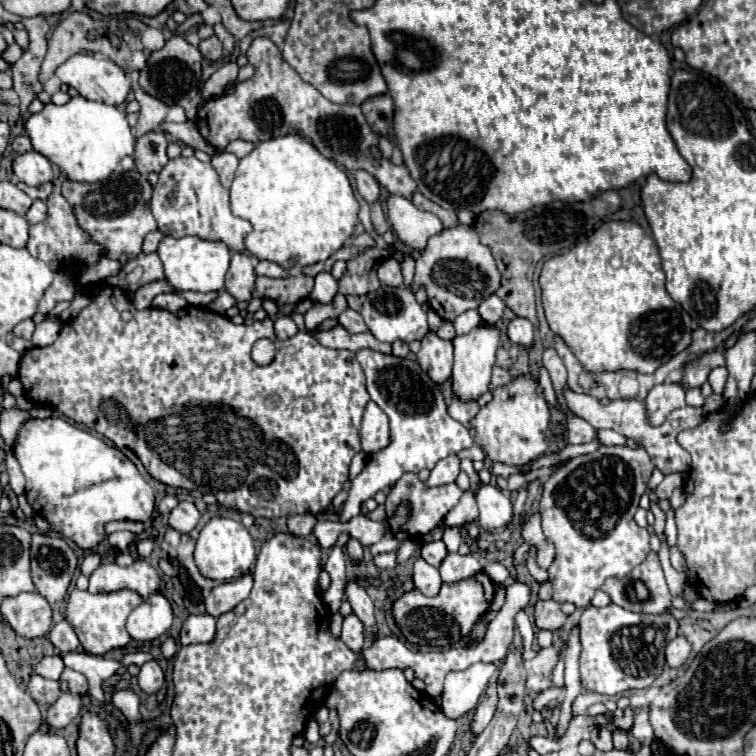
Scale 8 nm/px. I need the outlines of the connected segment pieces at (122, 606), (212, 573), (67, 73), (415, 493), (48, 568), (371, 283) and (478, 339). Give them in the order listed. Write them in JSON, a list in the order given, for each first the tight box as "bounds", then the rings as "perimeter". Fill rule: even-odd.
[{"bounds":[66,589,144,655],"perimeter":[[[74,589],[70,593],[68,599],[68,607],[66,607],[66,621],[74,627],[84,651],[92,653],[92,655],[104,655],[112,649],[120,649],[126,647],[132,637],[126,631],[126,617],[130,615],[130,611],[134,607],[138,607],[144,599],[130,589],[120,589],[114,593],[90,593],[90,591],[80,591]]]},{"bounds":[194,517,256,581],"perimeter":[[[214,517],[204,525],[204,529],[198,535],[196,549],[194,549],[194,561],[200,573],[208,579],[218,579],[218,581],[238,579],[244,571],[248,571],[256,563],[254,539],[250,537],[248,529],[242,523],[234,519],[226,519],[226,517]]]},{"bounds":[56,55,130,105],"perimeter":[[[72,55],[56,69],[56,75],[82,97],[108,105],[122,105],[130,91],[130,81],[122,67],[98,55]]]},{"bounds":[386,473,464,537],"perimeter":[[[406,473],[392,487],[386,499],[386,511],[392,513],[400,501],[408,499],[414,513],[412,519],[402,527],[408,529],[412,537],[420,537],[434,529],[446,517],[446,513],[460,501],[462,493],[464,491],[456,483],[426,489],[414,473]]]},{"bounds":[32,535,78,605],"perimeter":[[[32,535],[32,581],[50,605],[64,599],[78,559],[60,535]]]},{"bounds":[338,247,390,295],"perimeter":[[[370,247],[356,259],[348,261],[348,271],[338,281],[342,295],[366,295],[380,287],[376,269],[390,257],[388,249]]]},{"bounds":[452,325,500,401],"perimeter":[[[478,325],[468,335],[454,337],[454,371],[452,371],[452,393],[462,401],[476,401],[490,389],[490,375],[494,367],[494,355],[498,349],[500,333],[496,327]]]}]

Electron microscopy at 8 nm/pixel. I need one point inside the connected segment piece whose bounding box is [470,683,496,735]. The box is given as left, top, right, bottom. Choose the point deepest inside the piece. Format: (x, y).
(486, 708)

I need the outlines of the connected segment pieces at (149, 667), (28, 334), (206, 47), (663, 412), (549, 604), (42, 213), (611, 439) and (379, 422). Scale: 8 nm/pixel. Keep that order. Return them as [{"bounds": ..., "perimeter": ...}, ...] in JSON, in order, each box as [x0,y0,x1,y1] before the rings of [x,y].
[{"bounds":[138,661,164,693],"perimeter":[[[148,661],[140,667],[140,675],[138,675],[138,683],[140,683],[140,689],[144,693],[156,693],[162,683],[164,683],[164,673],[162,673],[162,667],[156,663],[156,661]]]},{"bounds":[12,319,34,339],"perimeter":[[[26,319],[26,321],[20,321],[14,329],[12,329],[12,335],[16,337],[22,337],[22,339],[32,339],[32,333],[34,333],[34,321],[32,319]]]},{"bounds":[198,35,222,61],"perimeter":[[[216,35],[200,41],[198,49],[200,49],[202,57],[208,59],[208,61],[218,61],[222,57],[222,43],[220,43],[220,39]]]},{"bounds":[644,383,684,425],"perimeter":[[[660,383],[656,387],[650,389],[650,393],[644,399],[644,407],[646,407],[646,419],[650,425],[662,425],[666,421],[666,417],[678,409],[684,407],[684,389],[680,389],[680,385],[676,383]]]},{"bounds":[534,599,566,631],"perimeter":[[[548,599],[548,601],[536,601],[534,605],[534,621],[536,621],[536,627],[538,629],[550,629],[550,631],[558,631],[564,621],[566,621],[566,615],[562,613],[560,609],[560,603]]]},{"bounds":[26,199,46,225],"perimeter":[[[36,199],[36,201],[32,203],[32,207],[30,207],[30,211],[26,213],[26,219],[28,219],[30,225],[42,223],[42,221],[46,219],[46,203],[40,201],[40,199]]]},{"bounds":[596,429,626,445],"perimeter":[[[600,429],[596,439],[604,445],[626,445],[626,437],[616,431],[610,431],[610,429]]]},{"bounds":[360,401,388,453],"perimeter":[[[372,401],[364,411],[360,439],[364,453],[376,453],[384,449],[384,445],[388,445],[388,417],[384,417],[384,413],[380,413],[380,409],[372,405]]]}]

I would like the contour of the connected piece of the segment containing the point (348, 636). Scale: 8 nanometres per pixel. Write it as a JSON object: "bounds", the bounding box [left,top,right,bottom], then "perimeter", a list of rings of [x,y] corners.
{"bounds":[340,613,364,651],"perimeter":[[[352,613],[344,617],[342,625],[342,637],[340,637],[350,651],[362,651],[364,647],[364,627],[360,625],[360,619]]]}

